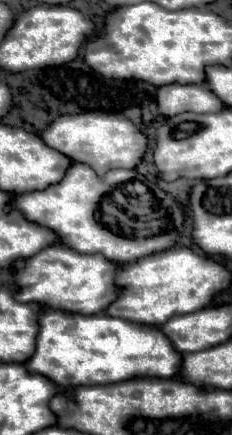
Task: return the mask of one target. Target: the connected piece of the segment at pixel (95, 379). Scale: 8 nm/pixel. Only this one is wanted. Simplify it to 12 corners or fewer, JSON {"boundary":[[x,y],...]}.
{"boundary":[[43,308],[25,362],[61,388],[173,378],[167,336]]}

